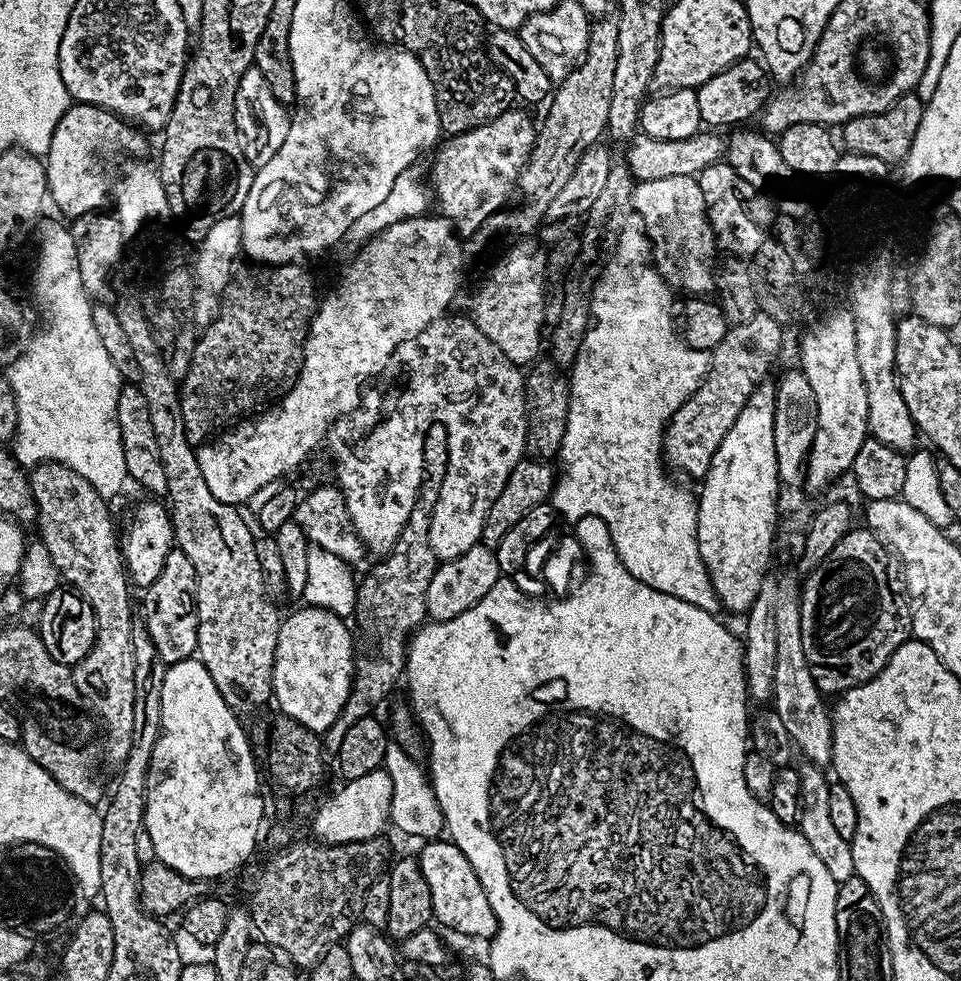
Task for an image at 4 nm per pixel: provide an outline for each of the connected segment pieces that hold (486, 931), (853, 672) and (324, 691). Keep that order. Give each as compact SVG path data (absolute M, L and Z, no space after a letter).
M433 838L423 847L418 853L418 859L422 878L426 878L426 886L430 886L430 902L435 923L441 929L453 928L460 936L477 936L484 942L491 941L496 934L496 915L466 854L462 854L462 850L458 850L458 846L448 838Z
M853 527L844 537L842 542L838 542L838 546L834 546L834 550L830 550L828 557L817 566L814 571L807 573L803 577L802 587L800 589L800 609L802 610L802 650L806 654L806 662L810 666L810 674L814 678L814 682L818 686L821 694L839 694L850 690L859 684L865 684L870 678L874 678L886 666L886 662L890 662L890 658L894 654L894 650L898 650L898 646L902 646L910 639L910 616L906 611L905 605L896 601L896 596L892 593L892 588L888 585L888 568L884 565L884 556L886 557L886 549L873 532L869 532L867 527Z
M300 606L297 612L292 612L289 616L287 613L280 621L272 671L272 694L275 703L280 703L279 711L283 715L294 718L299 724L317 734L323 734L332 725L334 718L338 718L352 689L352 676L356 673L357 653L352 652L353 629L348 629L344 624L347 624L345 617L335 616L325 608L311 606Z

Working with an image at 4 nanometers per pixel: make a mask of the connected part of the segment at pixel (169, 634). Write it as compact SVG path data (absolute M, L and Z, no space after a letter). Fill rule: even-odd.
M173 547L172 552L166 554L162 574L154 578L150 587L143 589L142 596L144 596L142 626L150 634L154 650L158 650L160 655L160 661L167 666L189 659L195 653L198 642L196 575L190 558L186 558L186 554L182 554L180 548Z

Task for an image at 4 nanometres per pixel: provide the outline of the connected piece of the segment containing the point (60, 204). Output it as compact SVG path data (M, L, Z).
M79 102L73 103L66 110L66 114L62 114L58 126L54 130L54 138L50 138L50 150L48 151L46 157L46 167L48 169L48 195L50 197L51 203L56 203L56 208L64 216L84 216L87 217L89 214L95 213L97 210L103 209L100 208L104 204L104 195L109 195L110 192L110 180L104 176L100 176L100 158L99 156L103 152L140 152L144 148L144 136L145 133L141 131L139 127L133 126L129 121L120 119L119 116L115 116L113 112L107 112L104 108L99 108L93 104L82 104Z

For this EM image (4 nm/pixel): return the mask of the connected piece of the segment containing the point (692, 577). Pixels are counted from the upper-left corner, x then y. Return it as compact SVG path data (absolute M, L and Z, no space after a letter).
M636 228L627 229L616 246L618 262L622 265L620 277L609 283L608 293L596 310L594 323L577 354L576 363L570 368L570 414L566 420L566 438L562 438L556 487L552 490L550 503L569 522L581 520L583 516L602 518L610 530L610 538L614 542L614 550L618 550L622 566L626 566L638 582L716 614L722 605L712 589L698 550L697 497L693 489L691 492L680 484L672 484L662 459L668 423L678 408L698 390L708 374L710 360L697 348L689 348L681 333L680 336L676 333L676 320L670 308L670 288L659 270L648 264L652 244L647 233Z

